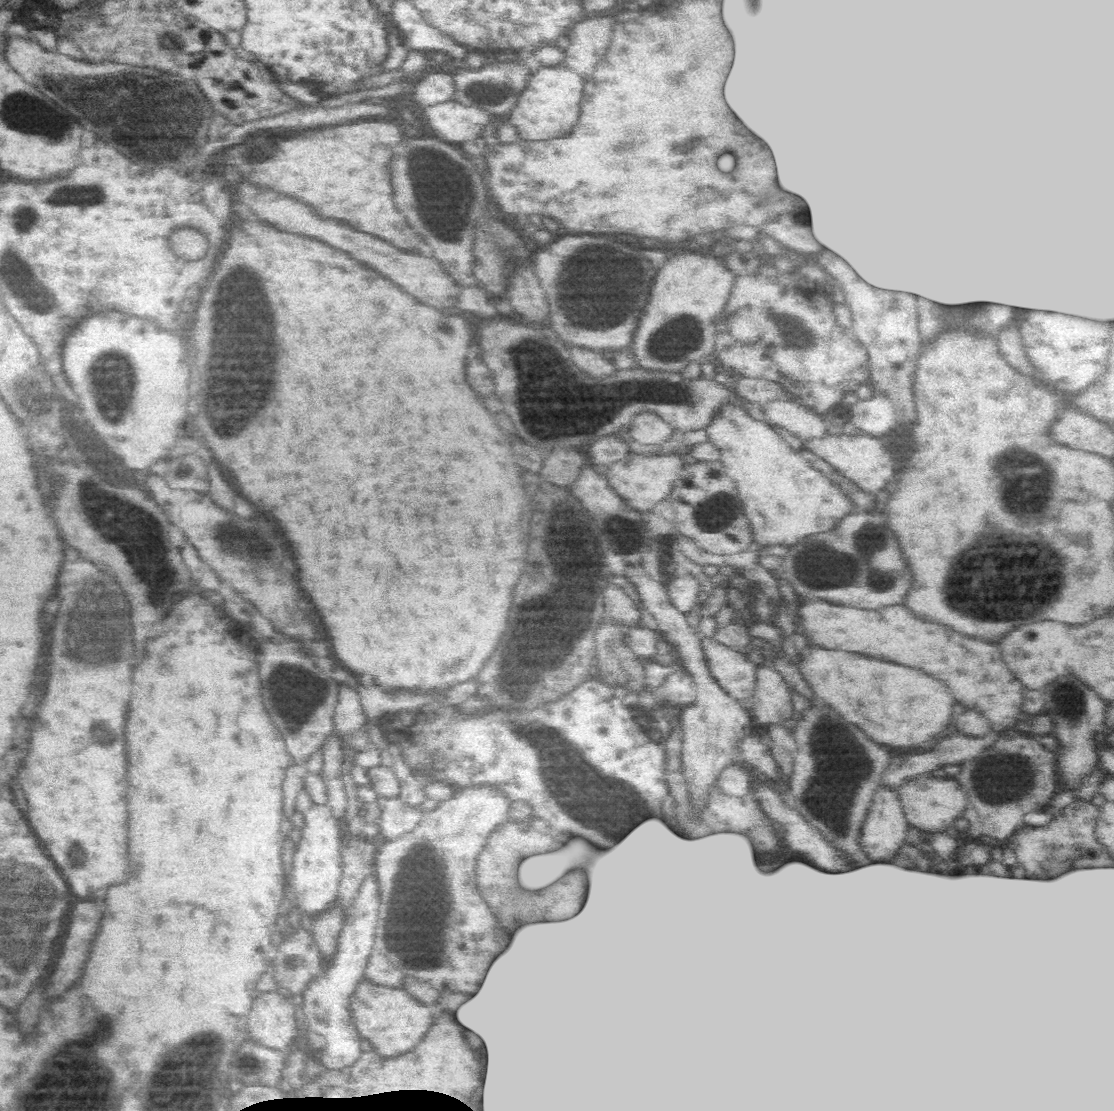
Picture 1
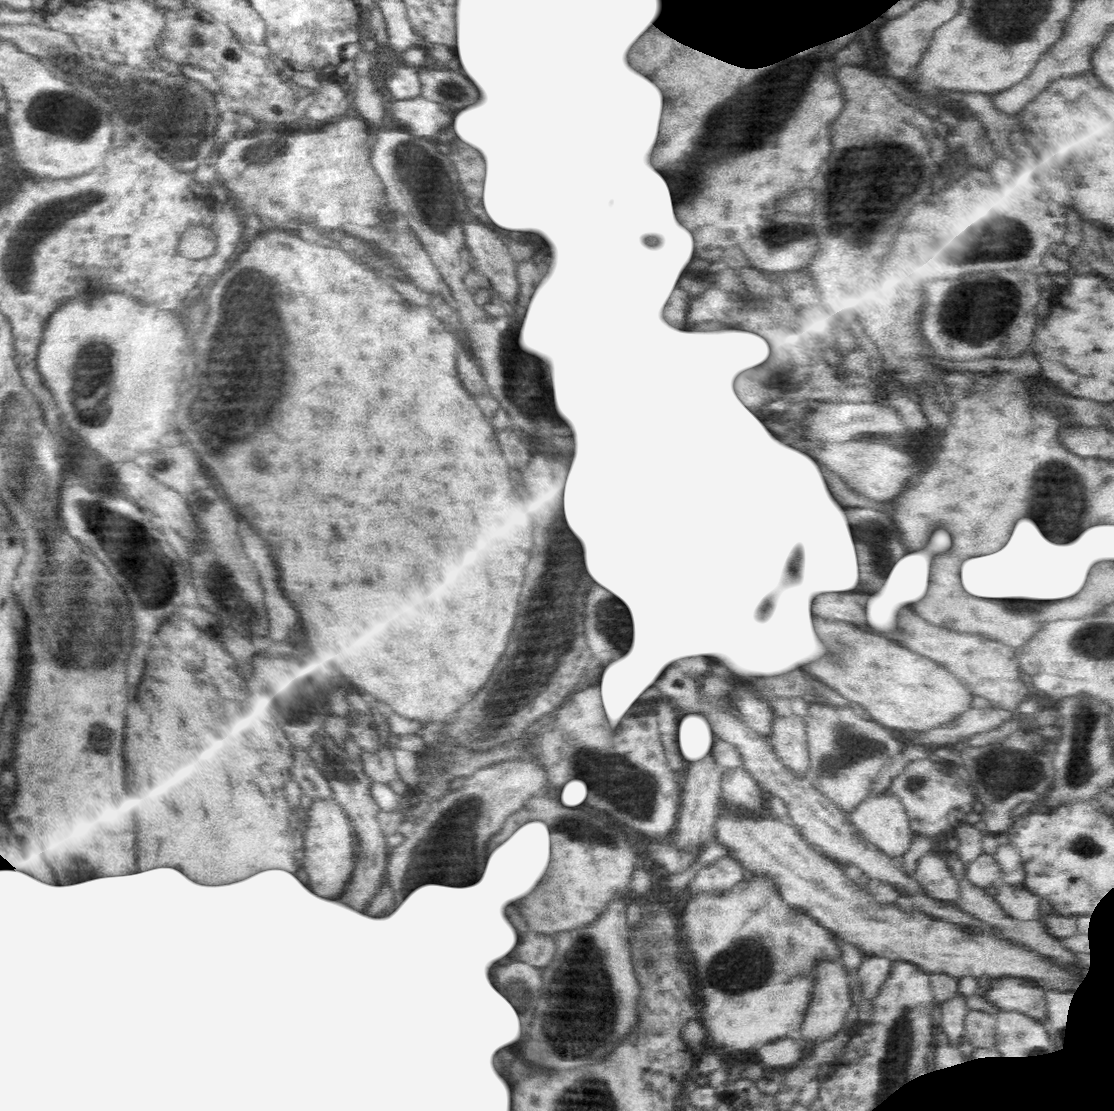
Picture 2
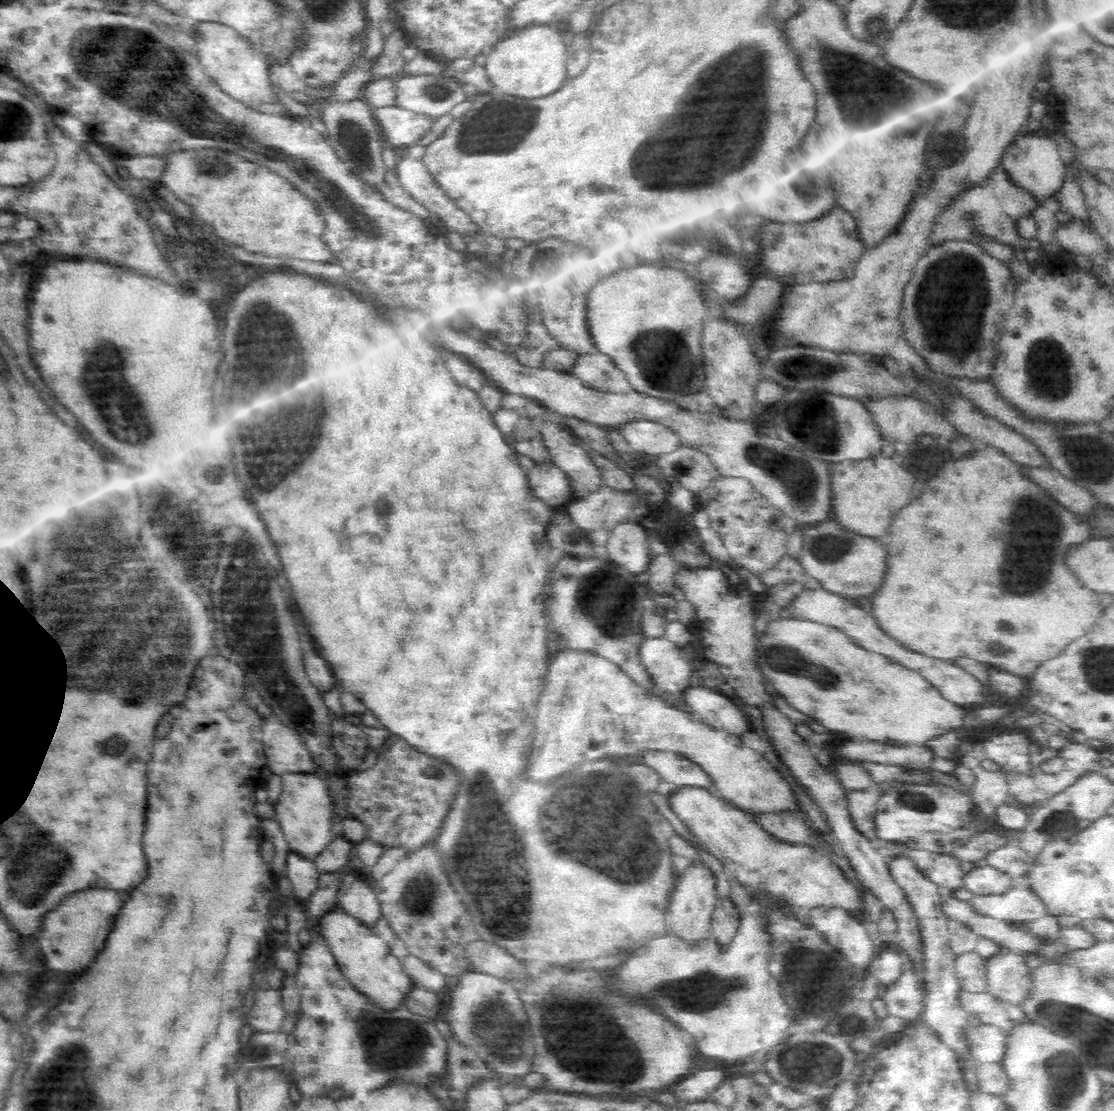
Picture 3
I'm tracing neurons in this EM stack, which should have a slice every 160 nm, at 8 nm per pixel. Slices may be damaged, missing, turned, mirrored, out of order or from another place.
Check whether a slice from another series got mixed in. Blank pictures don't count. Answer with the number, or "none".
none

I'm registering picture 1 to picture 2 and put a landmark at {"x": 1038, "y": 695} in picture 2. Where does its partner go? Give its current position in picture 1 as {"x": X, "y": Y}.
{"x": 1026, "y": 695}

